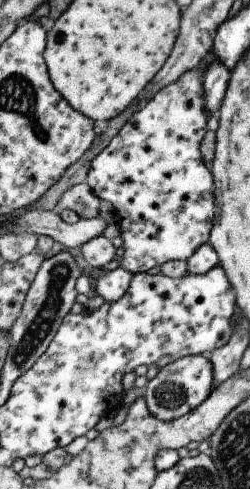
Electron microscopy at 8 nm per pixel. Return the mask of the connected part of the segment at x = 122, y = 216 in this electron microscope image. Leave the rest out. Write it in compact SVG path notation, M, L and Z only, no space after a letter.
M196 65L194 68L183 72L174 82L161 88L151 99L132 113L128 120L125 120L124 126L108 141L108 144L96 153L91 160L88 172L85 176L86 184L92 189L92 192L99 200L106 200L112 204L116 214L120 231L119 236L122 241L123 254L120 261L120 267L127 270L131 275L136 273L145 273L152 266L160 266L168 261L186 260L201 244L207 243L211 229L212 219L215 218L215 206L213 201L213 180L211 172L204 167L199 146L206 130L206 120L209 118L207 108L205 107L205 98L203 95L203 86L201 83L204 68L202 65Z

